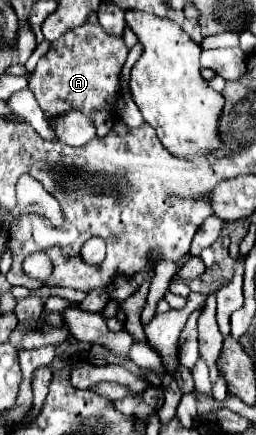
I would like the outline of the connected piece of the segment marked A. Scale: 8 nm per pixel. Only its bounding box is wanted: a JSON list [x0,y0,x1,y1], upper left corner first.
[29,25,127,125]

